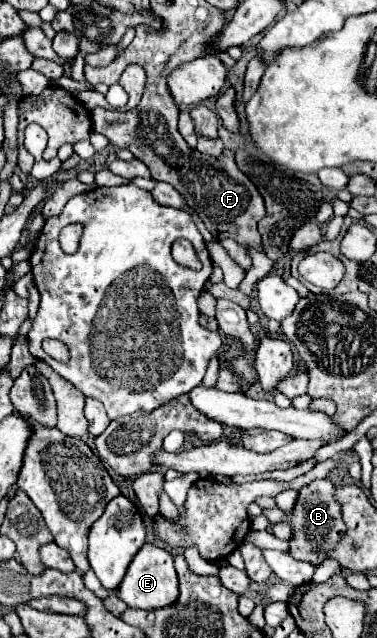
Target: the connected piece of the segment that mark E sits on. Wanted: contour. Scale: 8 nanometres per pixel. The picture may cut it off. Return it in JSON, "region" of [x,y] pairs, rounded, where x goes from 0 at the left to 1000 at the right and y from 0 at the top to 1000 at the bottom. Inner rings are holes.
{"region":[[[390,850],[374,865],[363,865],[363,871],[353,875],[353,881],[337,890],[332,906],[321,909],[321,915],[305,925],[310,937],[321,937],[342,953],[379,953],[379,956],[406,956],[406,953],[432,953],[459,947],[459,940],[469,940],[469,900],[459,890],[459,871]]]}

